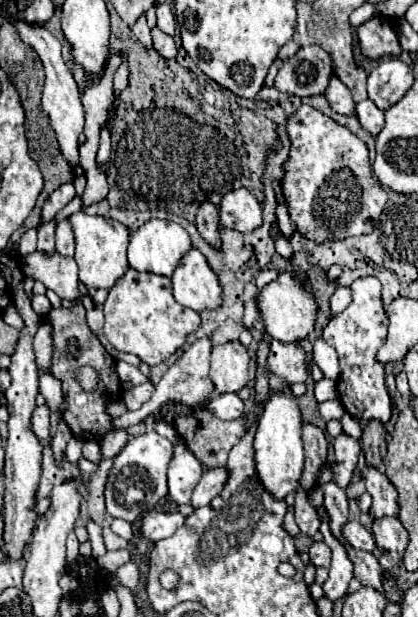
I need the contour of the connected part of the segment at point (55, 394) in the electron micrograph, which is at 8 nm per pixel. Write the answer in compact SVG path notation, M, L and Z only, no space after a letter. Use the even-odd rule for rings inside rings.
M43 372L39 376L39 392L45 396L45 404L51 410L51 440L57 434L57 424L61 418L61 402L63 402L63 394L61 394L61 382L51 374L51 372Z

